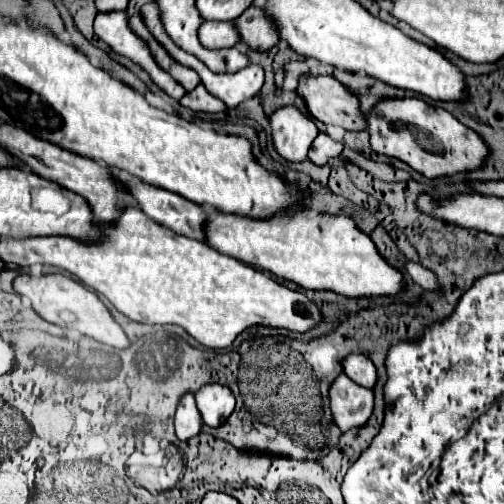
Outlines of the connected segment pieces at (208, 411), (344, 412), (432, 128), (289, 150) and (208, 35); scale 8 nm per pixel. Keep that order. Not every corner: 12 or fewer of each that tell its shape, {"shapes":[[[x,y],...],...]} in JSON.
{"shapes":[[[205,385],[195,393],[207,427],[219,427],[235,409],[229,387]],[[339,375],[329,389],[341,431],[363,427],[373,391]],[[415,97],[369,113],[371,147],[427,179],[477,171],[487,143]],[[295,105],[271,115],[275,149],[305,161],[319,133],[315,119]],[[205,21],[199,39],[207,49],[241,43],[233,21]]]}

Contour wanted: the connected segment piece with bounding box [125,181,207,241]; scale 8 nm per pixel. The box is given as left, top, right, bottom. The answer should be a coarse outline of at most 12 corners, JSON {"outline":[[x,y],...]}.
{"outline":[[143,181],[125,183],[147,217],[205,241],[201,205]]}

